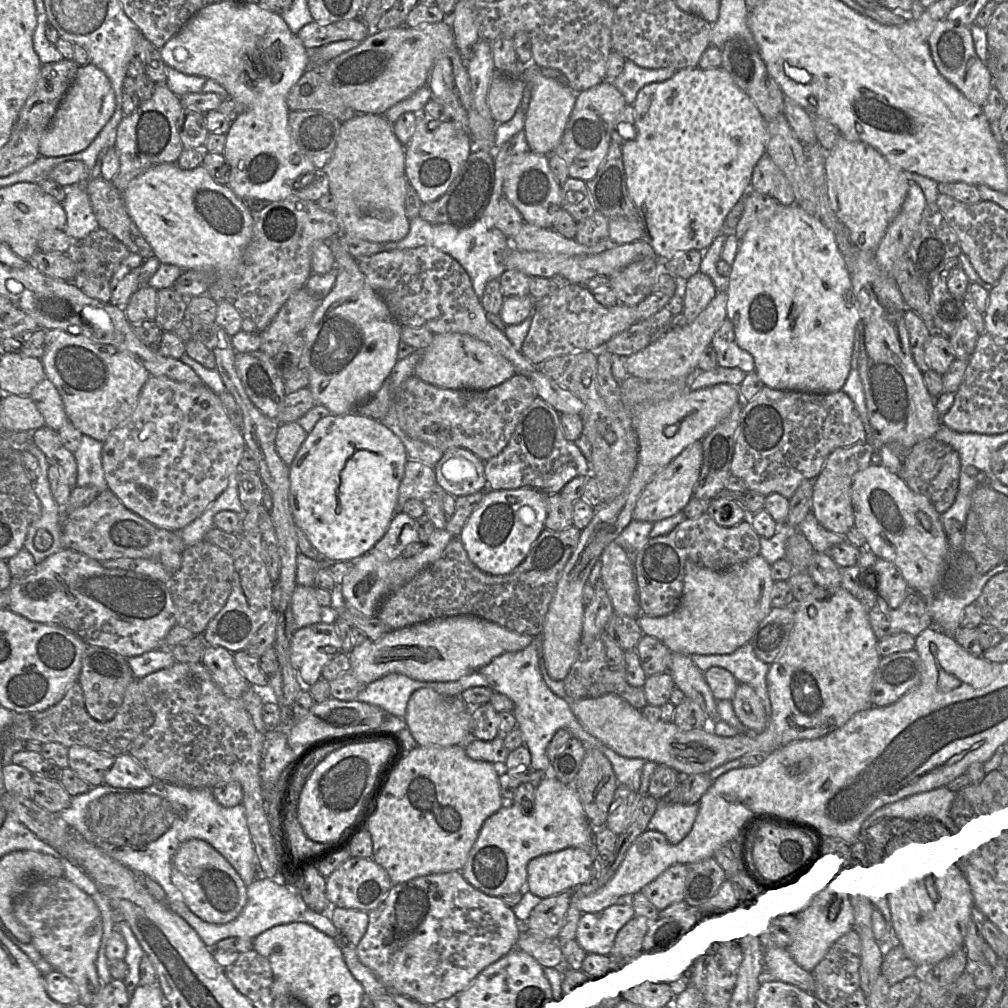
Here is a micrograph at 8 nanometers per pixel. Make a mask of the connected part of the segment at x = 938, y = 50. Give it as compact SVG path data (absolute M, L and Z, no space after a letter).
M946 19L941 20L936 24L928 43L939 73L969 101L983 107L993 87L993 78L975 51L970 27Z

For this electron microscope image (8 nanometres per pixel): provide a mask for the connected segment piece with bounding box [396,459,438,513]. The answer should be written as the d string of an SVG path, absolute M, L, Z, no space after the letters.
M408 459L399 486L396 513L402 512L403 506L408 500L422 500L436 489L438 488L434 469L417 460Z

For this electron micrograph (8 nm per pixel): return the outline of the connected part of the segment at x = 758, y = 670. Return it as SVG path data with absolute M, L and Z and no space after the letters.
M751 642L743 645L736 652L730 655L690 655L690 658L697 668L703 673L711 667L720 667L729 671L736 678L738 683L751 686L763 703L768 725L768 719L771 720L772 716L772 704L767 686L767 674L770 666L767 666L757 658Z

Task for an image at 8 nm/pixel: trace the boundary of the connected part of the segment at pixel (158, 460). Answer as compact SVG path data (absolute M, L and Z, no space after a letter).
M150 376L131 416L104 441L102 467L108 488L126 508L159 528L178 531L225 490L229 476L239 470L245 449L241 431L228 418L219 396L206 385Z

